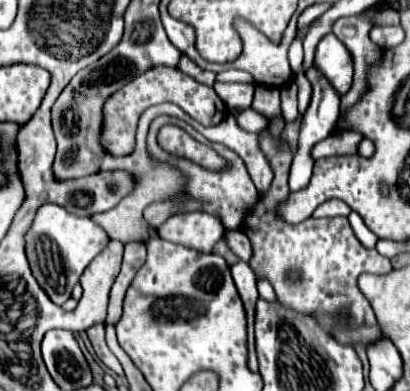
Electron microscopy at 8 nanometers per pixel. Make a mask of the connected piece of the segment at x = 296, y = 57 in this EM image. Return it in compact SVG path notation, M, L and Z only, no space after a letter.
M296 35L296 39L292 41L290 49L288 49L288 61L292 65L292 71L298 71L298 75L302 73L300 71L300 65L302 65L302 37Z

